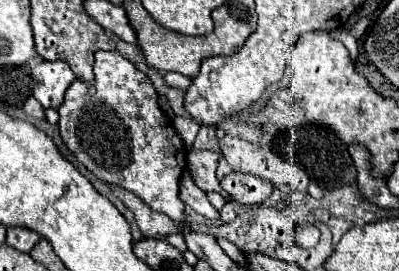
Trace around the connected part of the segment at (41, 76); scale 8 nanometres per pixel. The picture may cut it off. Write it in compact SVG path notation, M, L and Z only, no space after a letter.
M40 61L32 69L34 79L34 97L42 103L44 109L58 109L64 101L68 85L76 79L66 61Z

